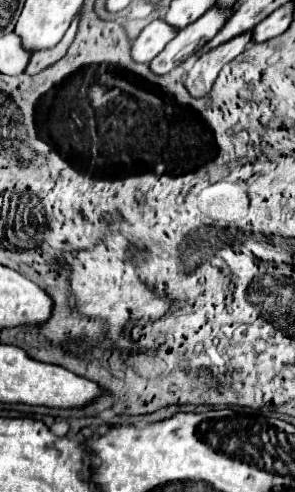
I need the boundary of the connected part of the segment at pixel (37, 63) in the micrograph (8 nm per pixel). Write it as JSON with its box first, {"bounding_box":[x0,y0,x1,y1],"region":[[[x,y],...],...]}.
{"bounding_box":[25,19,79,75],"region":[[[75,19],[73,23],[71,23],[71,27],[67,29],[67,33],[65,33],[65,37],[57,43],[57,47],[53,47],[53,49],[49,49],[49,51],[37,51],[37,55],[31,55],[31,59],[29,59],[29,65],[27,65],[27,69],[25,69],[25,73],[29,73],[29,75],[35,75],[35,73],[39,73],[39,71],[43,71],[43,69],[47,69],[47,67],[51,67],[53,63],[57,63],[65,53],[67,53],[67,49],[69,49],[69,43],[73,41],[73,37],[75,37],[75,33],[77,33],[77,25],[79,25],[79,21]]]}

